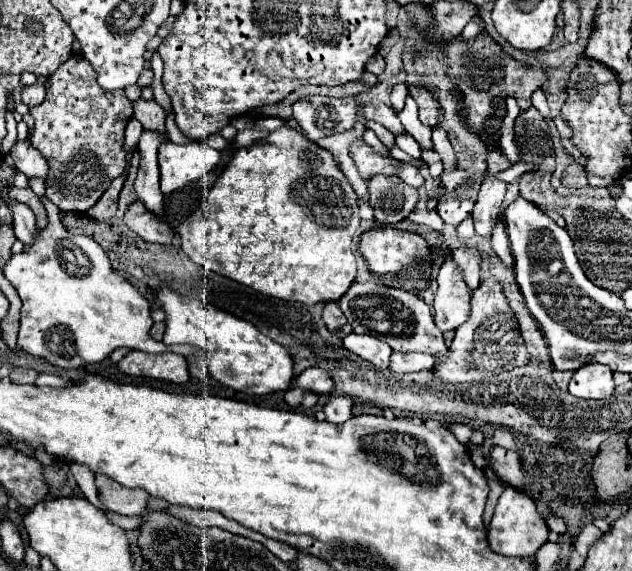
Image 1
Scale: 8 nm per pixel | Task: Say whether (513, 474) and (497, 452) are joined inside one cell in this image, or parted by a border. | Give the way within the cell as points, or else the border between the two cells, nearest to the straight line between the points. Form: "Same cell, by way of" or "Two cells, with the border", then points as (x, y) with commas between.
Same cell, by way of (501, 465)

